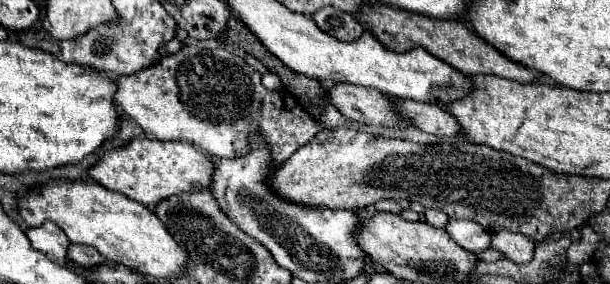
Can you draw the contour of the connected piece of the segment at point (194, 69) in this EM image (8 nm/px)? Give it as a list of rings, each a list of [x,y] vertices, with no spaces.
[[[184,45],[178,53],[166,55],[160,59],[160,63],[142,69],[134,75],[118,77],[118,91],[116,91],[116,103],[120,111],[128,117],[132,117],[146,135],[156,137],[160,141],[186,141],[194,147],[206,151],[212,157],[218,159],[236,159],[240,155],[248,153],[250,147],[250,135],[262,135],[272,151],[272,159],[288,159],[292,151],[306,145],[316,133],[324,129],[320,121],[310,117],[310,113],[304,111],[304,107],[296,101],[296,97],[288,91],[272,91],[262,85],[262,75],[246,63],[246,59],[238,57],[236,53],[230,53],[228,49],[206,49],[198,45]]]

